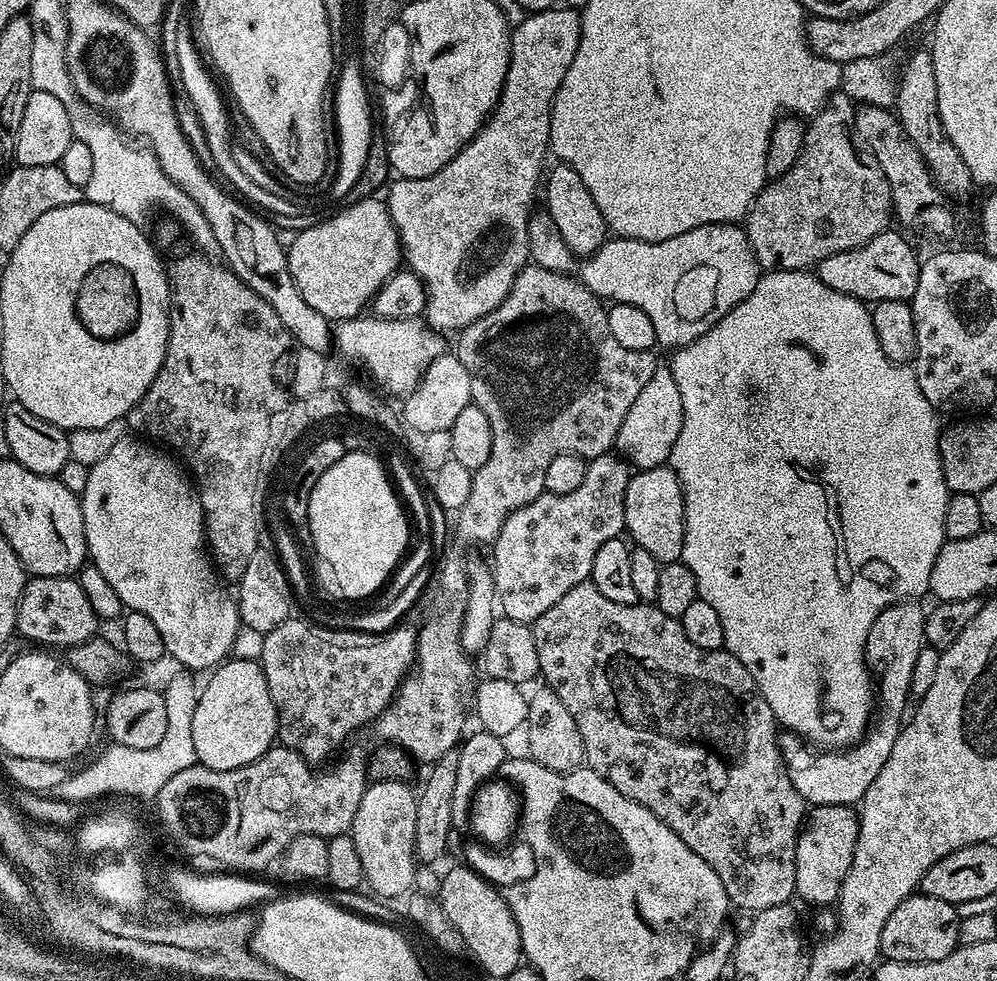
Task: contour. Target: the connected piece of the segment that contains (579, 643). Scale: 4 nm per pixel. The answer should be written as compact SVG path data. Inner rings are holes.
M585 582L574 586L574 590L568 591L559 602L554 602L546 614L532 621L530 625L534 634L534 646L538 646L538 666L543 683L551 688L558 698L562 698L566 710L570 710L574 722L578 725L578 734L582 734L582 746L587 767L598 773L614 790L626 794L634 802L646 806L650 814L654 814L718 878L722 878L722 886L726 890L729 901L740 908L745 908L748 914L755 914L766 910L768 907L782 906L789 903L797 895L795 888L795 848L799 840L802 825L806 819L806 802L788 777L788 771L784 765L784 759L780 753L778 743L778 725L776 715L770 710L766 698L758 690L754 678L750 678L750 670L734 658L727 650L702 650L702 646L694 646L690 638L686 638L686 630L682 630L679 619L675 616L662 614L662 610L652 602L639 604L623 604L622 602L610 602L598 591L598 586Z

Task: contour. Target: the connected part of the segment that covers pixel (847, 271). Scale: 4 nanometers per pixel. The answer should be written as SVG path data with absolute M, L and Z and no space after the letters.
M889 230L870 238L862 246L854 250L842 250L838 254L830 254L830 258L822 258L815 265L814 275L830 290L838 290L842 294L852 296L856 300L875 302L878 300L911 301L914 290L918 290L918 274L921 257L916 257L907 235L899 231Z

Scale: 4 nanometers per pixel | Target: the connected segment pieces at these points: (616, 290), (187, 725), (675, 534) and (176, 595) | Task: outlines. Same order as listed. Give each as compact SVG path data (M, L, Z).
M736 224L698 226L662 242L609 238L581 264L584 265L578 271L580 283L605 302L638 306L638 310L643 310L650 317L657 345L667 350L685 348L690 342L702 338L710 326L717 324L726 313L734 310L734 306L738 306L738 302L751 294L762 275L747 231Z
M177 671L177 676L168 680L168 688L163 689L166 698L166 735L158 746L150 746L150 750L130 750L130 746L109 743L108 749L97 760L92 761L81 772L74 772L58 786L55 795L70 803L87 805L87 800L100 800L103 796L141 796L151 801L178 774L178 770L186 770L198 763L194 750L194 710L198 695L198 680L187 671Z
M672 468L642 469L629 475L624 526L631 543L654 554L661 565L675 564L680 560L684 541L684 491Z
M125 438L88 469L86 490L79 497L88 560L91 567L102 570L106 582L110 582L118 598L122 598L125 609L146 614L146 618L153 620L162 633L165 653L173 656L181 669L212 670L229 659L231 652L228 651L235 646L236 635L242 632L240 605L233 597L232 600L228 597L210 559L199 492L185 469L167 451L159 450L164 451L147 439Z

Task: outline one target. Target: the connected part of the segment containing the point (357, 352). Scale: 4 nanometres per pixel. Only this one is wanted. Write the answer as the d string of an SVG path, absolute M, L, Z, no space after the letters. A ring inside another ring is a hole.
M364 314L354 320L342 320L335 325L334 340L352 360L361 360L368 372L394 395L403 397L412 392L424 371L445 351L441 333L432 331L419 319L386 320Z

